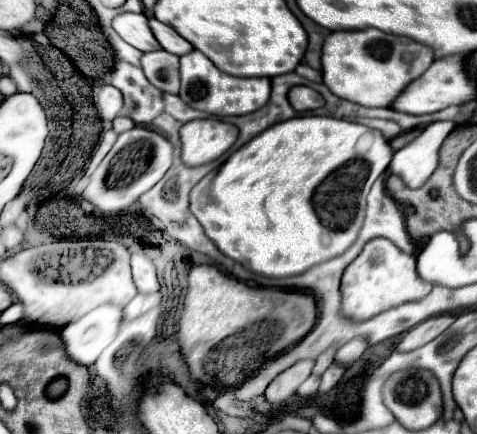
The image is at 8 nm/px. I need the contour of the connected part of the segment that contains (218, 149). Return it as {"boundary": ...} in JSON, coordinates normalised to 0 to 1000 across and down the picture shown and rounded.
{"boundary":[[[451,272],[400,276],[379,295],[379,369],[388,382],[426,382],[468,359],[497,323],[501,300]]]}

